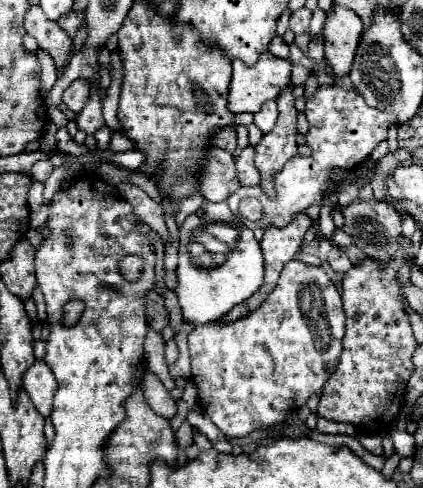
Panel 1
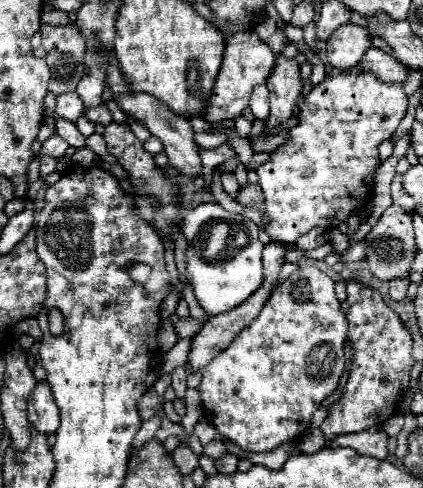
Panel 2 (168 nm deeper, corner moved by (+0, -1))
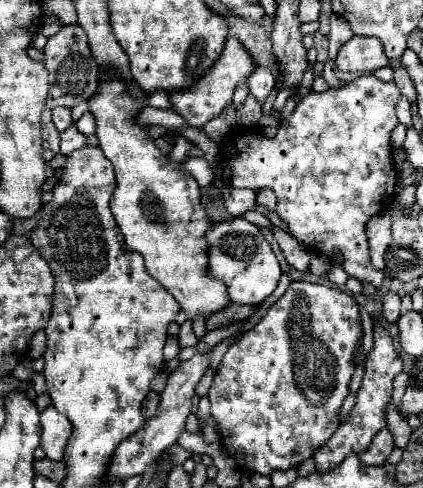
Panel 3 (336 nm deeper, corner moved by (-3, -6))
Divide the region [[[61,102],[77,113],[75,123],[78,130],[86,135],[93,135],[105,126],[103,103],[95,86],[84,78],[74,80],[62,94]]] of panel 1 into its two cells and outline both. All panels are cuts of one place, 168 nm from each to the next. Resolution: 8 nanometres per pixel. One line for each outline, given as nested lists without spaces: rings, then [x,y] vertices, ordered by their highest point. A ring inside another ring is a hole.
[[[84,78],[74,80],[62,94],[61,102],[66,104],[67,108],[72,112],[78,113],[82,111],[86,102],[91,96],[91,83]]]
[[[93,84],[91,85],[91,96],[82,111],[77,113],[75,123],[78,124],[78,130],[83,131],[86,135],[93,135],[105,126],[103,103]]]

